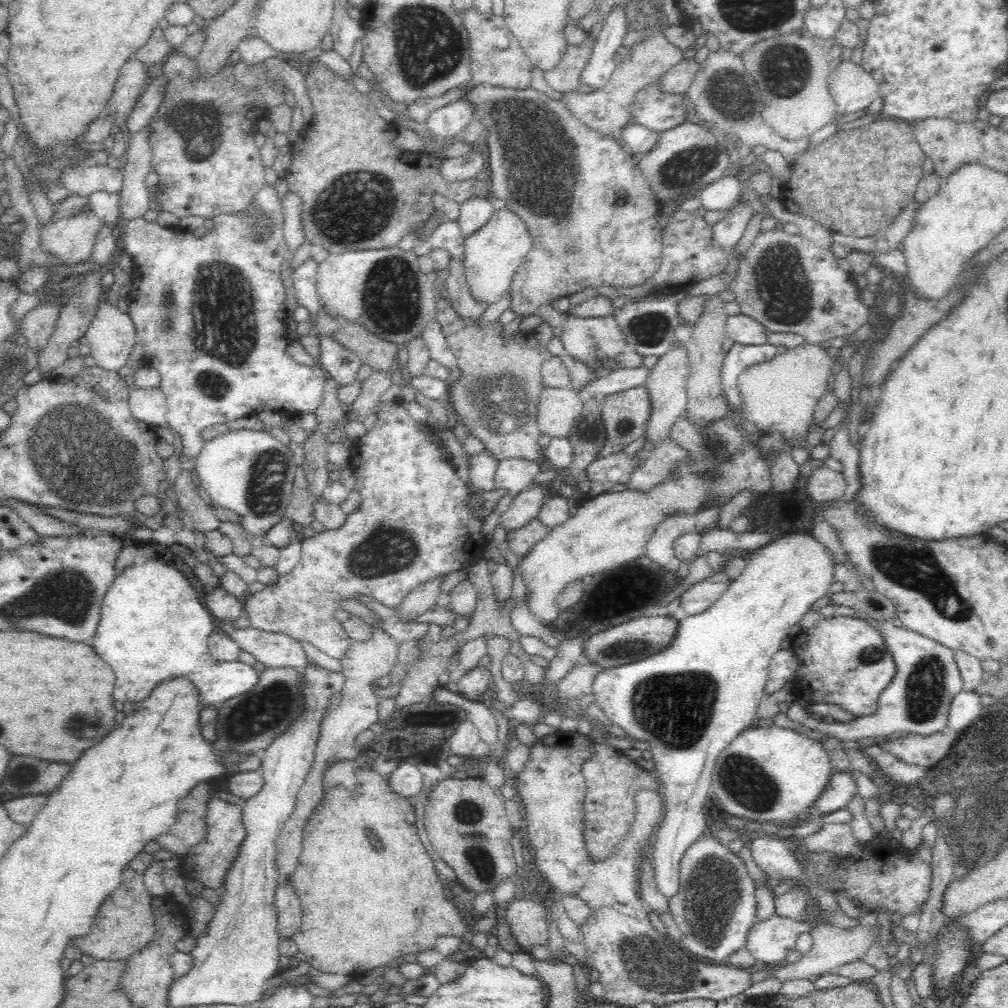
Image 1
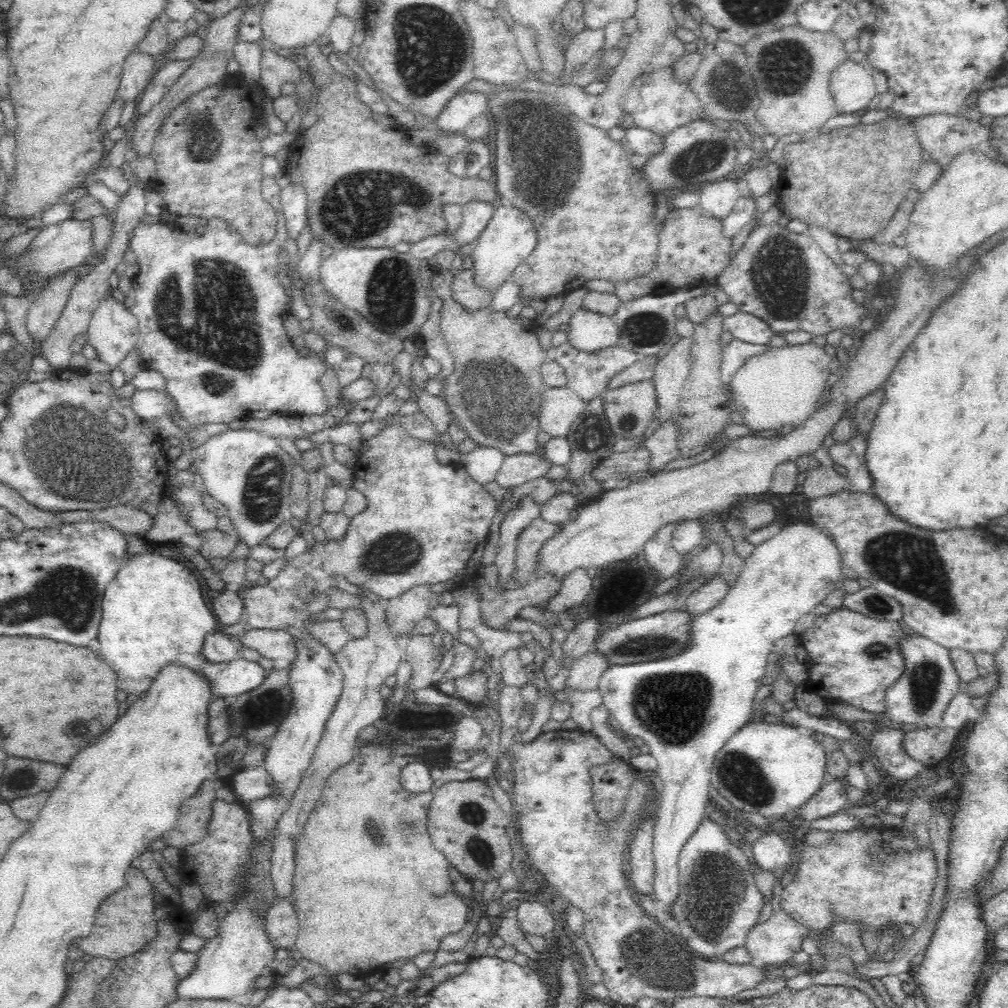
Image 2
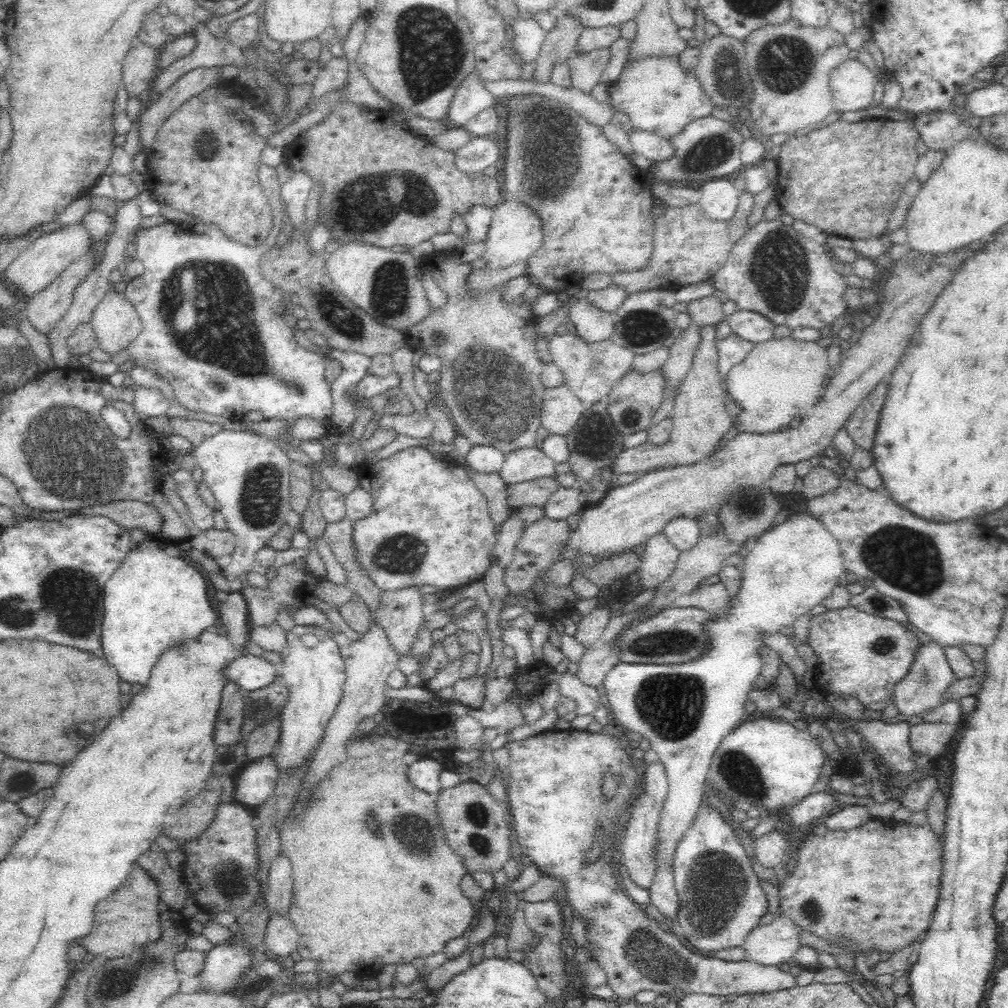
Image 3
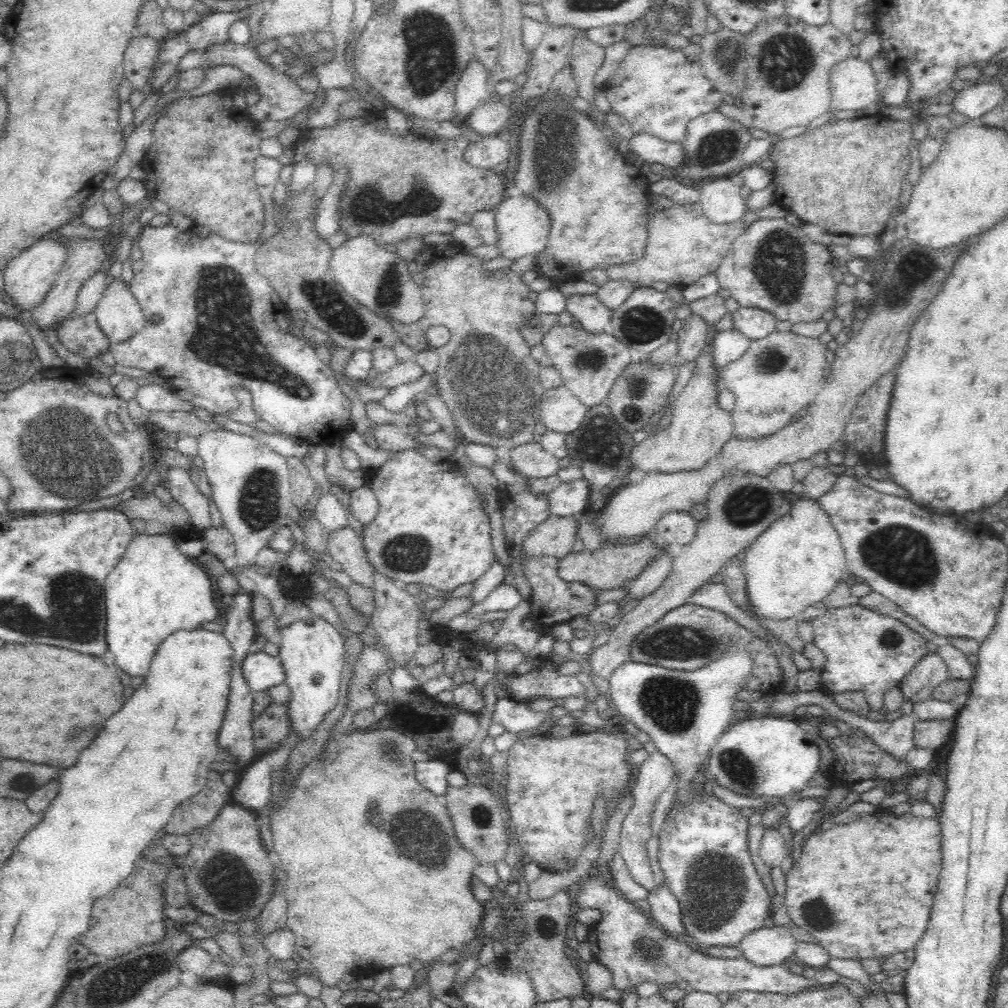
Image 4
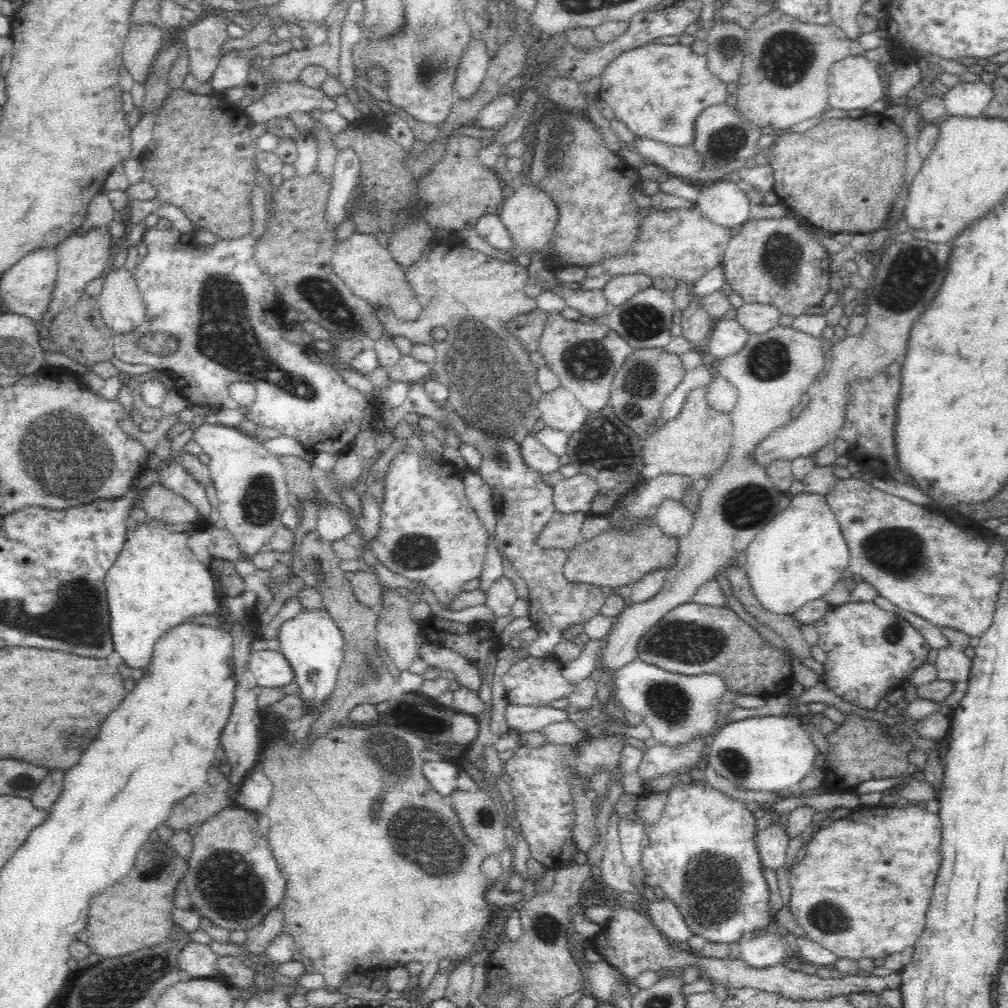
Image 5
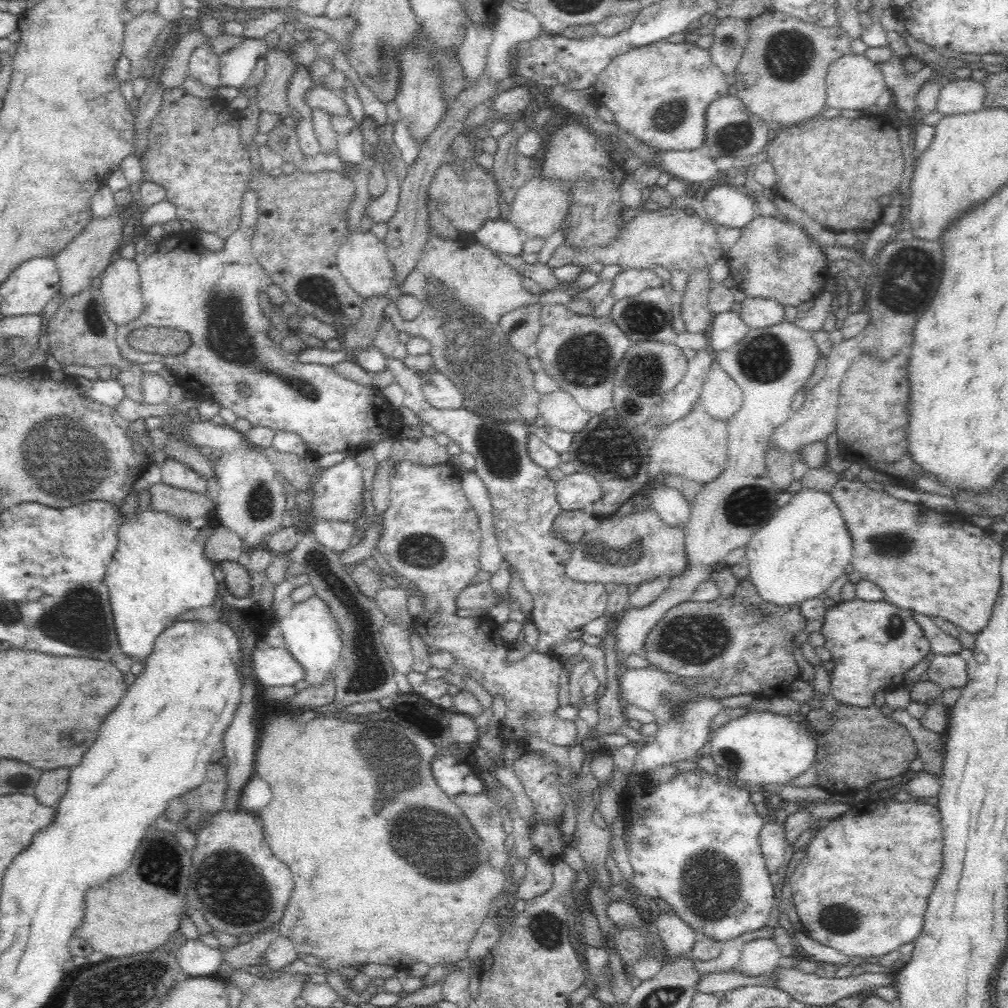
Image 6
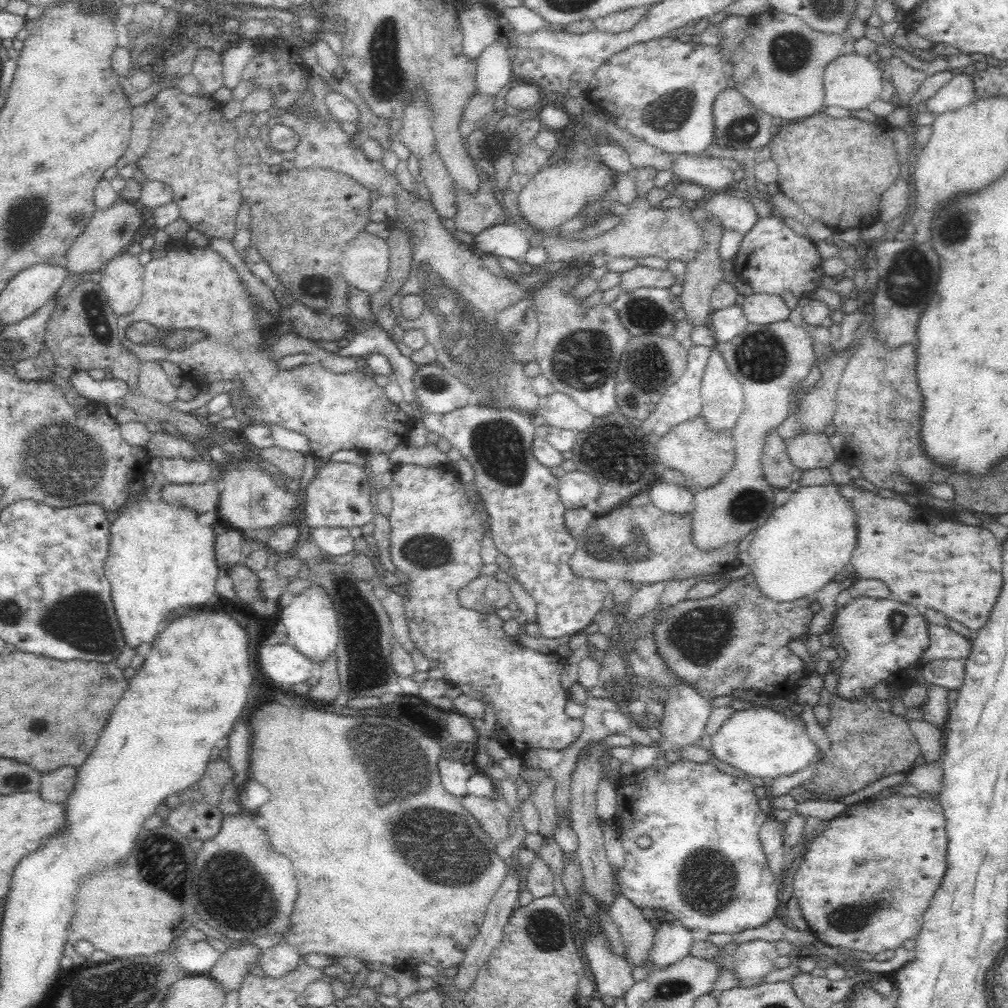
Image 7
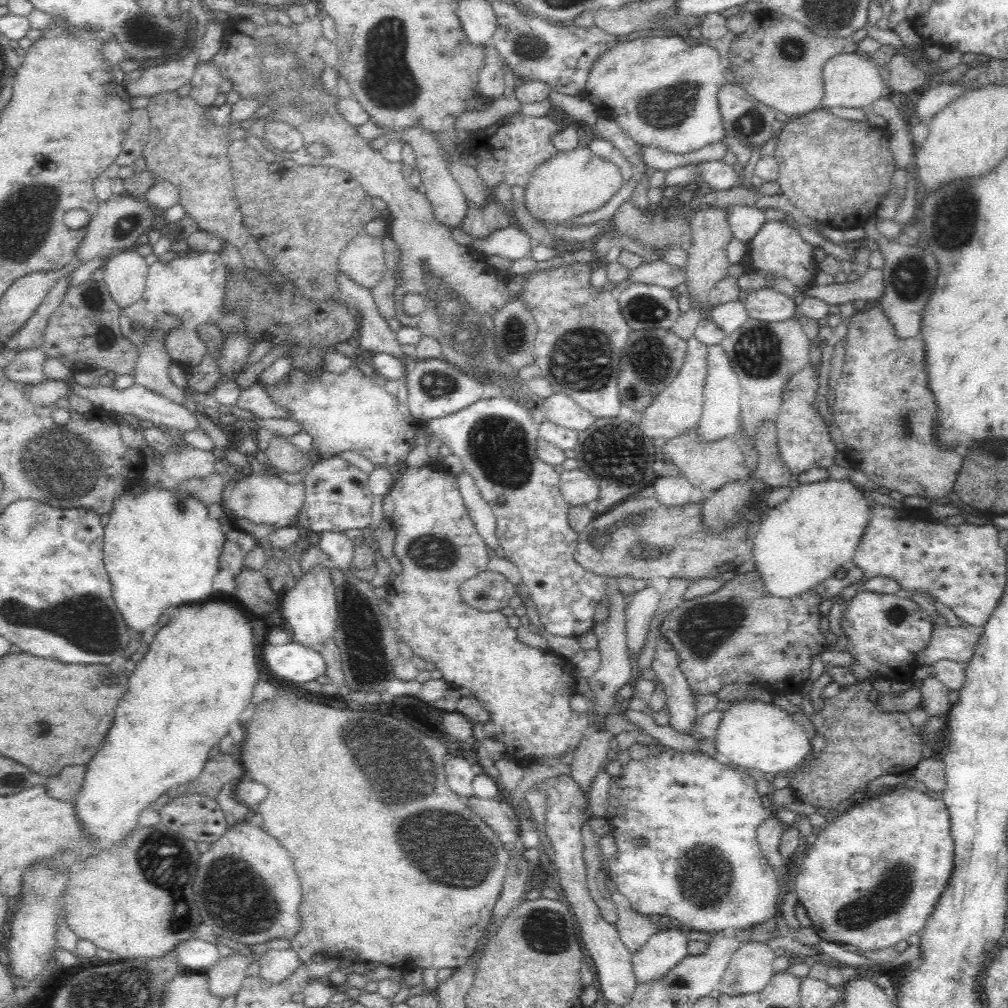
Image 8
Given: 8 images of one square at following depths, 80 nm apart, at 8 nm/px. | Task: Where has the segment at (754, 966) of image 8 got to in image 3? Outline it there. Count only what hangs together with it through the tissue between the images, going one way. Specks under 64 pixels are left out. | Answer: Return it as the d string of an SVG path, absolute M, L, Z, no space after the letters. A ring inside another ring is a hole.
M781 909L779 916L769 924L759 925L746 936L741 948L746 951L747 960L763 966L778 966L791 963L800 949L802 929Z

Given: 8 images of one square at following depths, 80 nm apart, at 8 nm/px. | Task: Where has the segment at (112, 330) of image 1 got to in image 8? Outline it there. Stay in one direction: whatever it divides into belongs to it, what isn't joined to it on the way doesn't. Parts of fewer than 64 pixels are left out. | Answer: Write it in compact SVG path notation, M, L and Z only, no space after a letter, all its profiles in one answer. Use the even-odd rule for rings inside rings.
M133 248L108 258L102 269L104 284L108 287L112 301L118 305L118 310L123 310L142 298L148 264Z

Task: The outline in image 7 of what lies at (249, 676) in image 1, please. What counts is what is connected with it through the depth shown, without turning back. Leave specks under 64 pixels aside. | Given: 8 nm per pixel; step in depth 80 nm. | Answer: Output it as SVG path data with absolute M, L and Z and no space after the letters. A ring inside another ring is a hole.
M143 497L111 522L111 543L104 568L105 577L112 584L112 600L120 620L124 646L134 649L140 644L152 644L160 632L160 622L166 624L165 618L170 612L201 609L214 603L219 571L214 559L215 534L211 526L201 526L196 520L198 516L187 508L165 504L158 497L148 500ZM287 642L260 646L258 664L269 684L289 686L300 684L318 674L320 666L308 659Z

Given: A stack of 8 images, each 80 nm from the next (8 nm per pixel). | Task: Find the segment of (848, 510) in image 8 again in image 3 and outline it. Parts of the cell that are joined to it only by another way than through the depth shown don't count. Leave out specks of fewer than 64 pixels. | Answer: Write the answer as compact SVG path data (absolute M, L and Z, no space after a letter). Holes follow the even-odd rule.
M796 512L792 514L788 521L784 524L775 526L769 531L765 531L759 537L751 542L749 553L746 557L741 559L742 565L742 585L738 594L730 596L728 600L728 610L724 614L715 613L712 615L710 620L704 622L704 631L708 635L708 648L704 648L704 652L700 652L700 656L688 660L688 662L680 662L680 664L632 664L619 662L614 664L610 670L606 673L606 676L602 682L605 690L605 695L608 698L610 708L612 710L613 723L617 726L618 730L622 733L623 731L630 731L638 734L642 734L643 738L650 741L651 749L656 752L659 758L659 762L664 765L664 773L666 773L666 780L668 781L668 792L665 796L663 806L660 810L660 818L657 826L657 834L655 837L656 844L653 848L654 860L656 863L655 877L652 886L649 888L651 904L656 906L664 916L667 918L667 926L670 925L671 921L677 918L679 896L675 887L673 866L671 865L672 859L675 855L676 847L682 838L682 835L688 830L688 827L694 822L696 815L698 814L700 805L702 805L702 796L708 794L710 790L710 783L706 780L709 772L709 766L711 765L711 758L719 747L721 740L728 736L730 732L734 732L736 728L745 721L747 713L744 709L749 699L749 694L754 690L755 680L758 679L760 671L762 670L762 659L761 648L764 646L763 639L771 634L783 633L786 627L792 627L794 622L799 616L808 615L810 610L814 606L818 606L824 598L832 595L834 588L839 586L838 580L841 576L845 575L845 564L844 559L841 555L840 545L838 541L834 539L834 536L828 532L828 529L821 525L821 523L813 518L808 512Z

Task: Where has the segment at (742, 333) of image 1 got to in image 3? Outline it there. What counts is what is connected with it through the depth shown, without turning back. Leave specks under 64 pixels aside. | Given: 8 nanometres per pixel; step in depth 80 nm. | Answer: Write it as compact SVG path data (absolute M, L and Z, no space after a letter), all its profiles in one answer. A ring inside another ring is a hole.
M738 311L724 318L732 332L751 343L772 339L774 323L757 312Z

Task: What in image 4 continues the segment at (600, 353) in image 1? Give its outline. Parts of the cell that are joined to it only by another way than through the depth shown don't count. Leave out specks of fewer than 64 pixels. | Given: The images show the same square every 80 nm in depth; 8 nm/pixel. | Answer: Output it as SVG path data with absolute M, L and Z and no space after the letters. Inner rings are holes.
M594 294L570 295L566 297L568 311L584 331L597 335L609 331L612 311Z

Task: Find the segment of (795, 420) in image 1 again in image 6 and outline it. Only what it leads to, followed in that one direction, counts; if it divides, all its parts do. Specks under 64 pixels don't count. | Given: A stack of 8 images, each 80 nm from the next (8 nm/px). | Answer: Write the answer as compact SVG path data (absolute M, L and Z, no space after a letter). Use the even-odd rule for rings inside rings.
M782 321L780 324L766 328L751 328L745 337L729 349L716 352L718 365L728 373L728 376L742 389L742 408L730 416L727 420L728 431L728 461L725 472L722 472L715 480L708 482L696 495L692 503L690 520L684 529L684 551L686 551L686 568L676 577L666 578L667 588L648 606L642 608L632 607L624 611L622 619L616 622L612 628L614 634L614 653L620 663L624 663L630 655L643 655L643 644L646 635L659 620L664 618L666 612L677 604L690 601L698 586L706 581L712 581L711 574L720 561L728 556L733 549L744 548L749 543L752 535L756 534L763 525L768 522L779 507L778 495L781 490L776 488L768 477L765 469L765 447L772 437L772 431L784 424L793 413L792 404L794 395L806 386L806 382L818 360L822 358L824 348L816 345L812 334L798 328L794 323Z

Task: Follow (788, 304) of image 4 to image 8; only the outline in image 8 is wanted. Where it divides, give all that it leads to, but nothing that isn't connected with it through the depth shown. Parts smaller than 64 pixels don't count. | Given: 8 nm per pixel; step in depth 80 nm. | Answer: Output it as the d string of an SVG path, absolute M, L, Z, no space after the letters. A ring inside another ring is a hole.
M765 220L750 239L741 259L743 260L744 257L748 259L750 272L758 273L762 277L770 277L772 280L785 278L796 289L802 291L813 286L814 278L819 269L815 258L813 258L814 247L798 235L793 223L782 220Z

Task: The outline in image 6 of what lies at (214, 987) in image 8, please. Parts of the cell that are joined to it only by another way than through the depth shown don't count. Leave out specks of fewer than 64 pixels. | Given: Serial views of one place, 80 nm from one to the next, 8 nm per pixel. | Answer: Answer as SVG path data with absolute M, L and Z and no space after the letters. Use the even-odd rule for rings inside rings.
M276 924L272 929L259 931L252 935L250 942L240 944L239 946L236 945L234 948L230 948L228 952L224 952L223 962L217 971L218 975L224 978L222 981L228 982L229 973L235 969L249 969L249 966L256 966L278 935L280 935L279 924Z

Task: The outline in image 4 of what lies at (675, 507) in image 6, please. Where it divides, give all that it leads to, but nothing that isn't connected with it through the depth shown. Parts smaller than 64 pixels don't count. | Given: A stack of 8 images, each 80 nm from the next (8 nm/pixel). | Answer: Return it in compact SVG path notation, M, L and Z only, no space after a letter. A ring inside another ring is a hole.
M670 512L658 522L653 535L666 543L686 546L694 540L697 524L690 514Z

